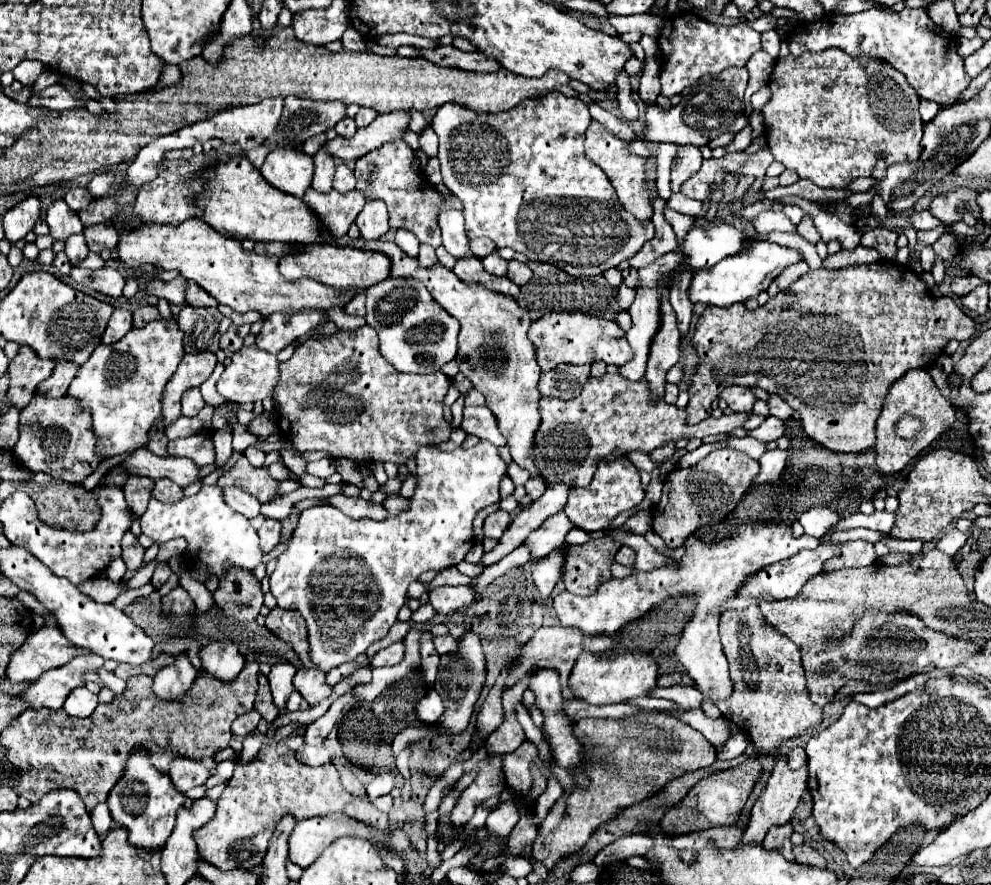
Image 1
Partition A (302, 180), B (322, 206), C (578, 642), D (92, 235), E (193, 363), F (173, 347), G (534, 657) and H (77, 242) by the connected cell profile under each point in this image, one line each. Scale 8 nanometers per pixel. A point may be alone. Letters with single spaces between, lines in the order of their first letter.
A
B
C G
D
E
F
H

